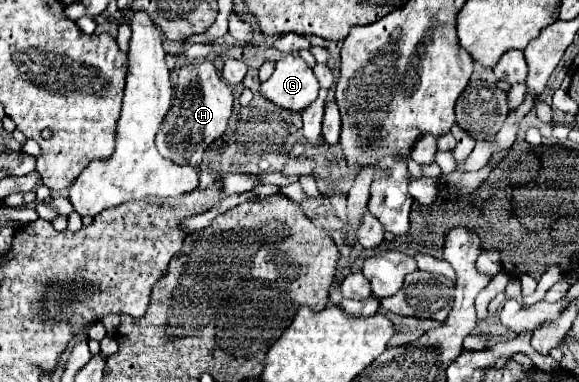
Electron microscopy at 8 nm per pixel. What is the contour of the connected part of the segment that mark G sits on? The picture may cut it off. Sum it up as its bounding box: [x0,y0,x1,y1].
[260,54,318,114]

